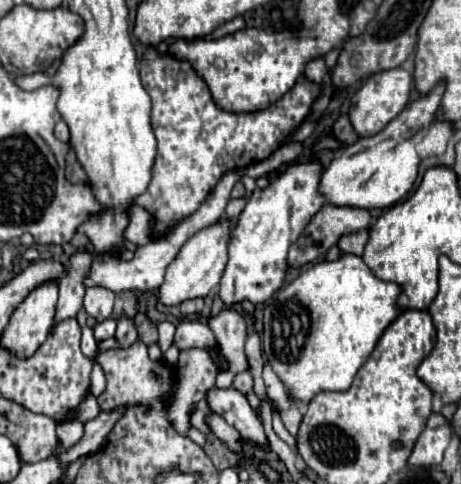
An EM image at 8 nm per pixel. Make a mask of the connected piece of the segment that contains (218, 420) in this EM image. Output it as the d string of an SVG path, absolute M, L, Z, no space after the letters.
M208 413L208 415L206 415L206 423L208 423L208 427L212 429L212 433L216 433L218 439L222 439L224 443L228 443L228 447L230 447L232 451L236 451L236 453L242 451L240 433L238 433L234 427L230 427L220 415Z

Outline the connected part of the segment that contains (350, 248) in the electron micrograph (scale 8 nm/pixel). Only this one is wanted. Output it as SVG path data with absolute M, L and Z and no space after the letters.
M358 231L358 233L344 235L344 237L338 241L338 247L340 247L340 251L342 251L342 253L362 255L366 241L368 241L368 231Z

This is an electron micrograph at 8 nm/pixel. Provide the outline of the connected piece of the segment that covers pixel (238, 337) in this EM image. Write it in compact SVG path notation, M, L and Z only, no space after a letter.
M234 309L222 311L218 317L208 321L212 333L218 339L220 351L228 361L228 371L218 373L216 387L226 389L232 385L232 377L240 371L248 369L248 361L244 355L244 341L246 341L246 317L236 313Z

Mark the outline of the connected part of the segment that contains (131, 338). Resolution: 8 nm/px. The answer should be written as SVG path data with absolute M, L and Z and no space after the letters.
M120 319L114 337L116 337L116 347L120 347L120 349L130 347L138 339L138 333L136 333L136 327L132 325L132 319Z

